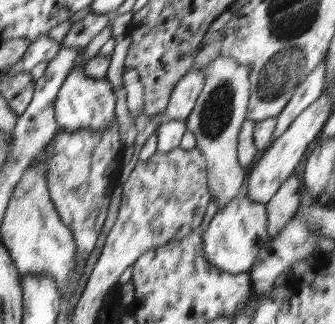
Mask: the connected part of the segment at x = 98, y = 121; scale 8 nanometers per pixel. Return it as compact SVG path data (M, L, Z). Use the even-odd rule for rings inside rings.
M74 66L70 71L55 98L55 121L60 129L77 132L93 130L93 132L105 132L109 124L113 124L116 118L116 97L113 88L107 78L90 79L84 71L84 67Z

